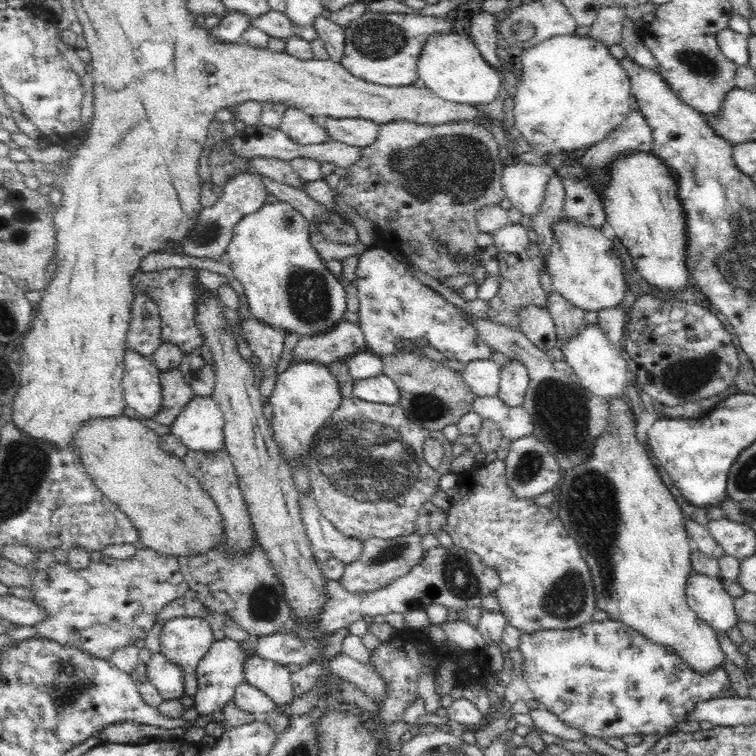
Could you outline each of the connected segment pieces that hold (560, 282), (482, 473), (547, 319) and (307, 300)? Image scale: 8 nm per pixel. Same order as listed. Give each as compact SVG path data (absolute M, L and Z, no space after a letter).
M560 218L552 224L552 232L546 264L553 290L586 312L598 313L600 310L616 308L624 298L626 282L622 259L607 231Z
M494 460L490 463L477 463L469 470L461 473L457 473L457 494L449 499L451 506L448 510L449 518L447 523L447 532L450 534L453 544L460 546L460 548L466 549L476 553L482 558L482 563L489 567L498 569L500 575L500 586L495 592L495 597L498 599L498 605L500 610L505 614L507 623L518 628L522 633L533 633L537 630L572 630L572 628L578 628L586 622L592 620L592 614L597 610L596 608L596 593L591 577L591 570L587 565L587 562L582 558L580 546L574 538L568 535L568 531L564 527L564 524L560 519L556 518L556 514L553 514L549 507L538 506L534 499L522 498L519 499L508 486L506 482L506 463L504 460Z
M528 306L518 310L519 330L540 350L556 348L558 344L556 325L546 308Z
M286 201L264 203L258 212L245 215L233 229L232 240L222 260L231 266L233 276L244 286L254 319L275 329L281 328L300 337L324 334L338 326L338 320L342 320L347 311L344 285L326 269L324 260L310 243L310 221Z

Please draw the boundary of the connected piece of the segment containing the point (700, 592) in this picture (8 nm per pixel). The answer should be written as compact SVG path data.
M691 573L686 581L688 581L688 584L686 584L686 600L692 610L698 614L698 618L709 624L717 633L728 632L736 626L738 615L733 605L734 598L726 593L720 579L710 578L706 574Z

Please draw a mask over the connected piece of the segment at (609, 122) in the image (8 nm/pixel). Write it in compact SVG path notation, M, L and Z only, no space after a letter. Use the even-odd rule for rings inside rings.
M574 35L556 36L541 41L537 46L524 49L521 56L522 74L517 82L513 101L514 128L544 159L554 154L583 153L602 142L616 130L630 114L631 82L618 58L610 55L606 45Z

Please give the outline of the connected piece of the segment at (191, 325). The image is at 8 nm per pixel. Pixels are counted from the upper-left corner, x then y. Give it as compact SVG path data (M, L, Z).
M167 268L160 272L138 272L131 278L132 290L136 294L146 294L158 306L161 314L161 342L171 342L181 348L184 354L192 354L204 346L204 339L196 326L198 294L204 292L204 285L198 283L197 269Z

